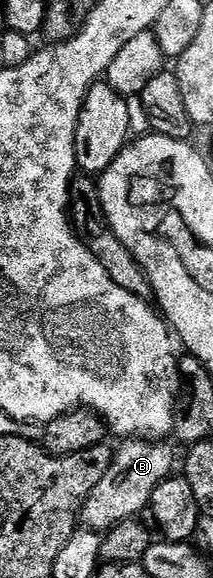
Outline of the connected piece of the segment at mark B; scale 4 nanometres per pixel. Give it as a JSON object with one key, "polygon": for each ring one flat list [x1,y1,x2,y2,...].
{"polygon":[[125,440,123,448,114,458,114,462,106,465,103,480,95,484,95,488,90,491,83,508,81,509,80,525,87,530,96,532,108,532,113,526,120,524,121,521,136,519,145,510,150,509,150,502,153,493,164,481,167,481,174,473,173,470,173,450,161,440]]}

